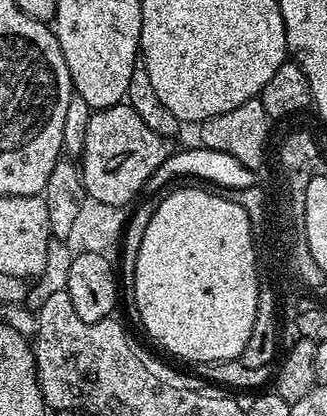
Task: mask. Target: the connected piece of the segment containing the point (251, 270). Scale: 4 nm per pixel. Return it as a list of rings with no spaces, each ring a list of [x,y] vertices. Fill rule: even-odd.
[[[173,189],[166,199],[162,199],[154,216],[147,225],[146,234],[138,250],[137,267],[134,268],[133,288],[136,307],[134,314],[140,317],[144,330],[160,346],[165,346],[172,354],[180,358],[189,358],[192,364],[197,362],[226,362],[239,359],[242,348],[246,348],[246,340],[250,340],[250,328],[254,328],[254,316],[260,290],[257,278],[256,244],[253,241],[251,220],[238,204],[223,199],[222,196],[211,195],[200,189]]]

